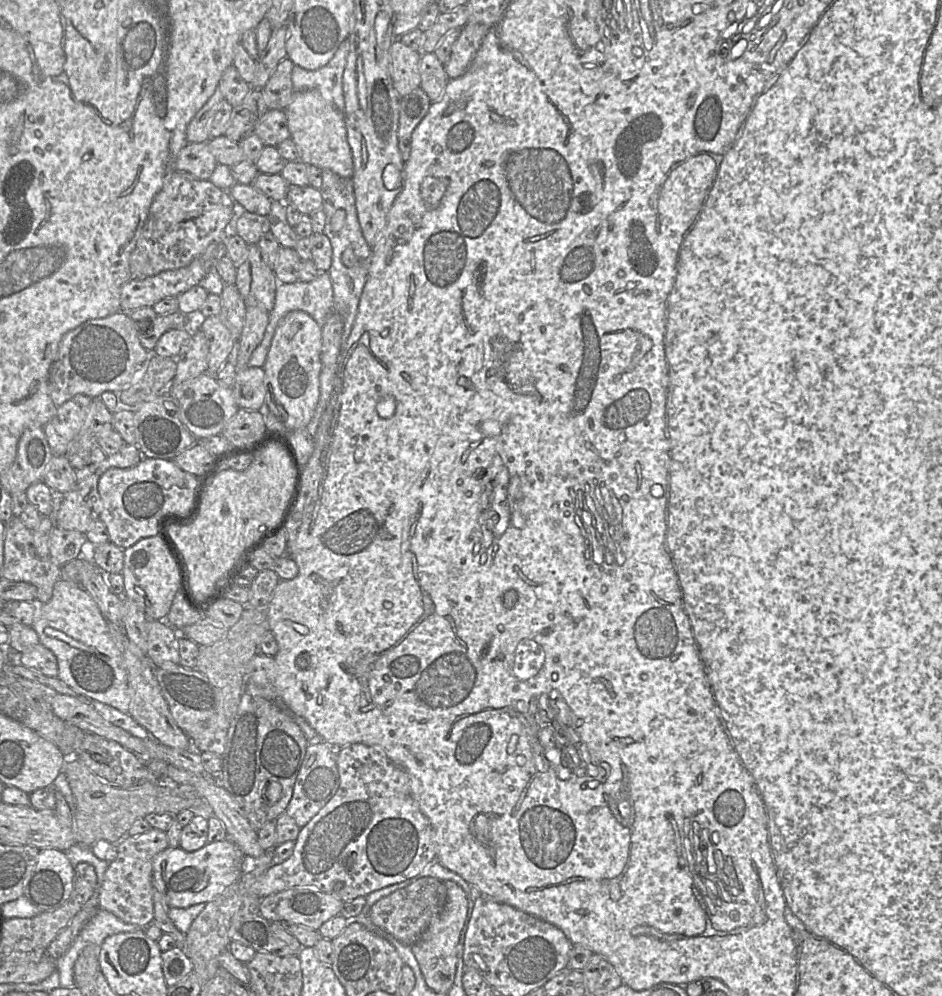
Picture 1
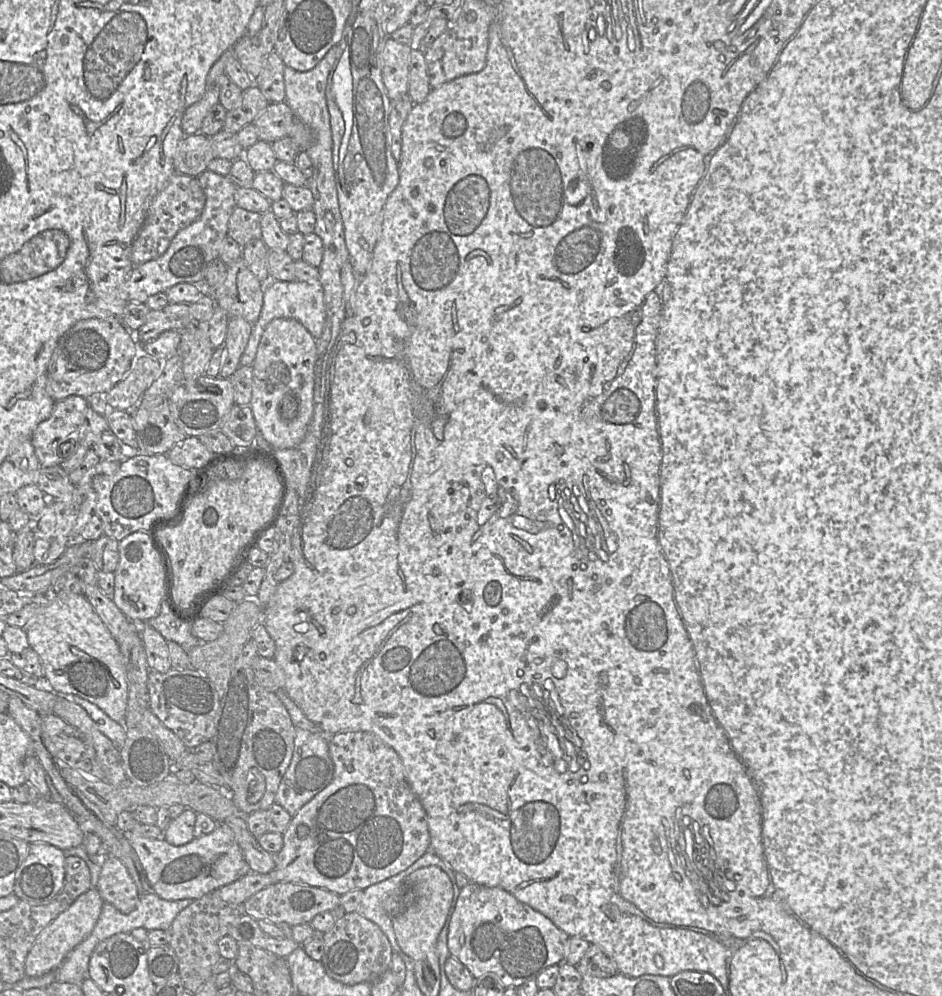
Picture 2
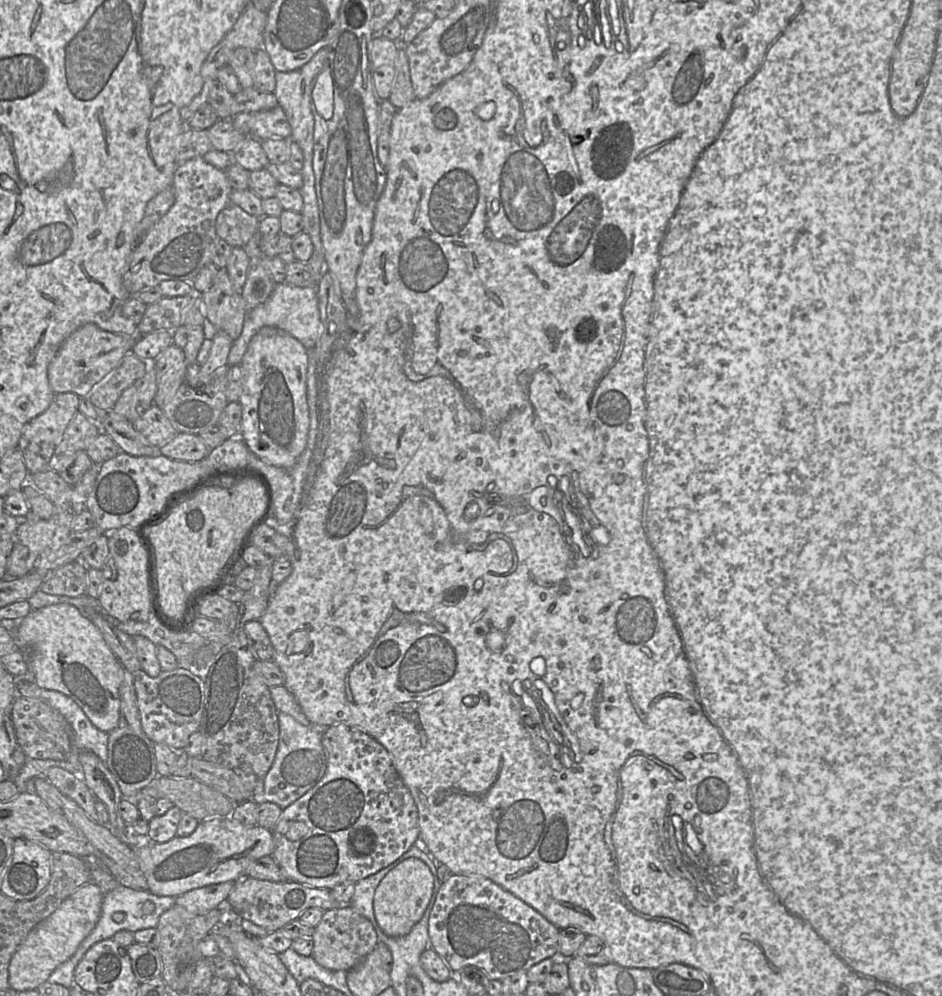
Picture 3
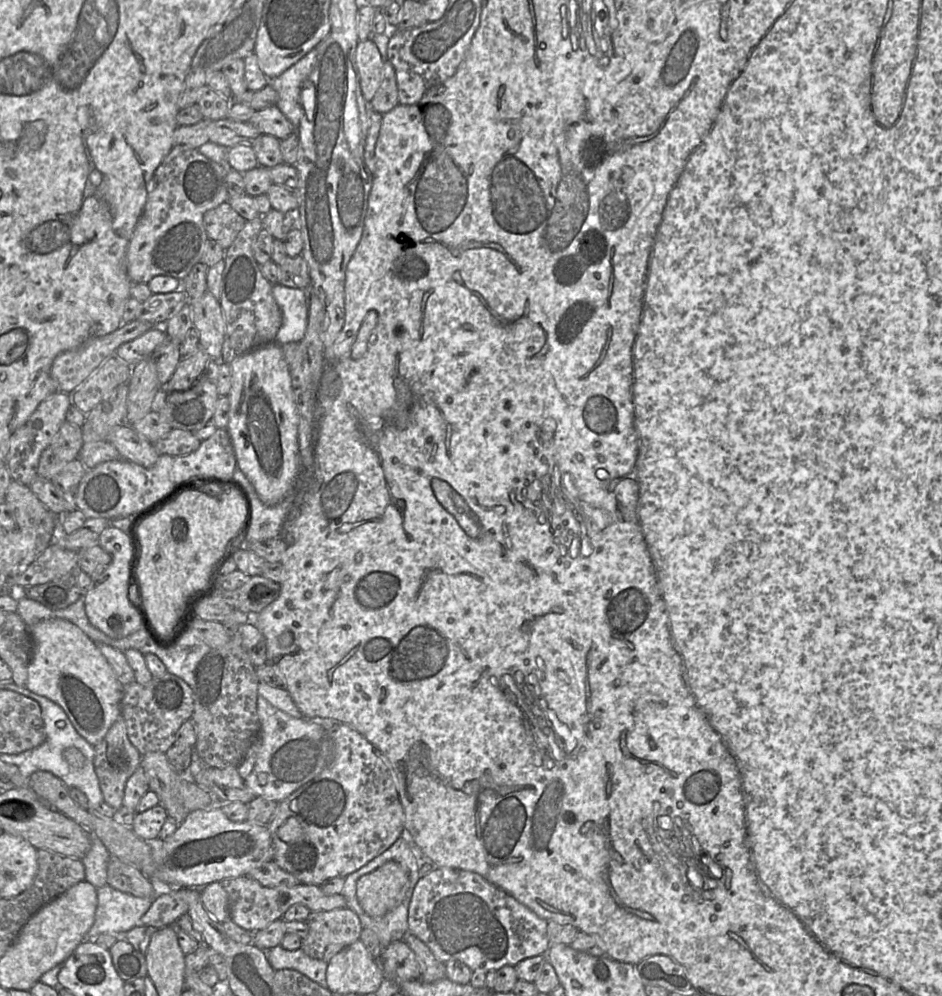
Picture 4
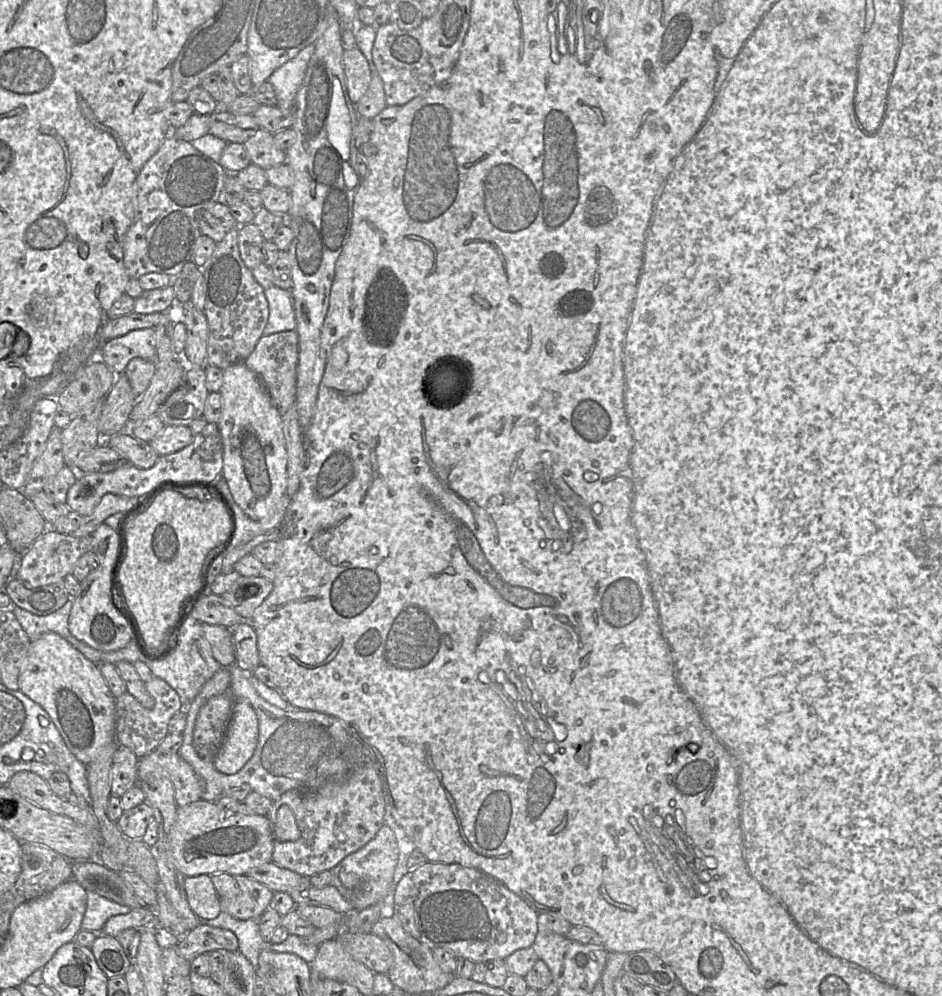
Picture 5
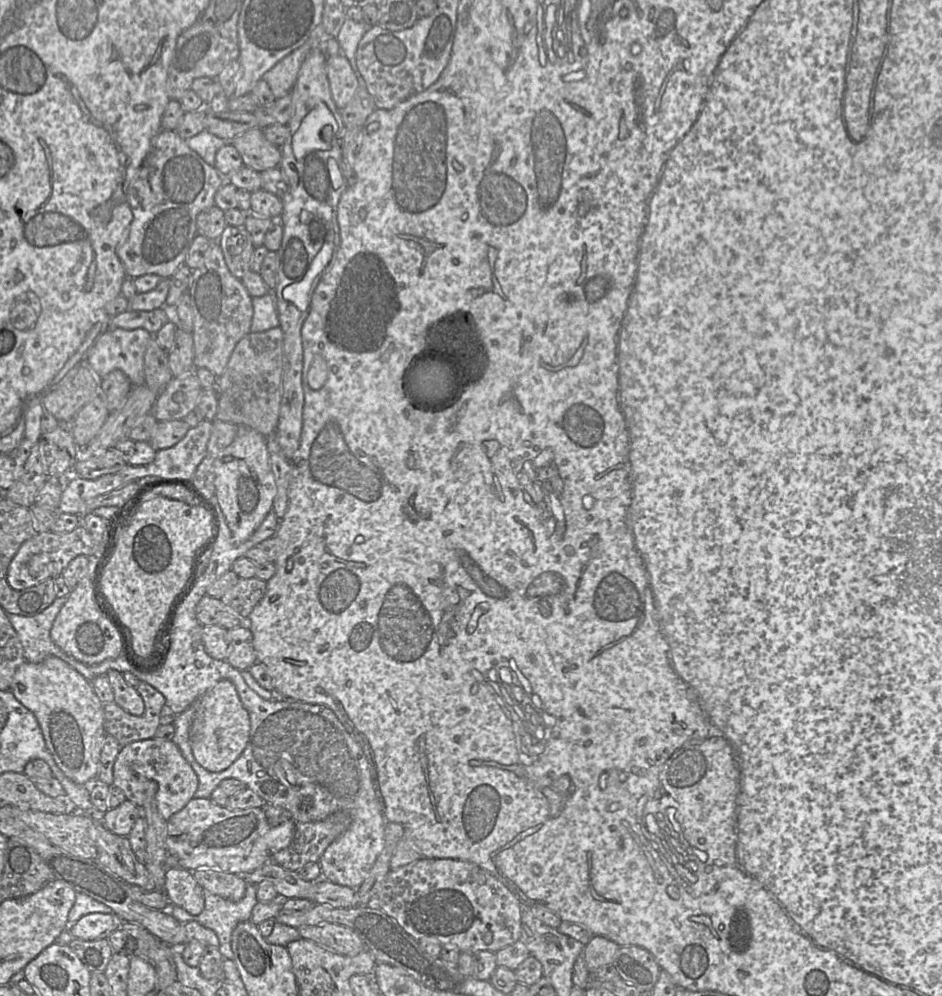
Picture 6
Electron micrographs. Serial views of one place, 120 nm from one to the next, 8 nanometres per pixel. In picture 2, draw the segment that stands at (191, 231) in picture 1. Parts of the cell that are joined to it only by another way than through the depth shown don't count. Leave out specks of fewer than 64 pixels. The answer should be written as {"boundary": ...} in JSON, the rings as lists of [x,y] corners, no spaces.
{"boundary":[[[175,173],[152,201],[145,221],[132,245],[134,266],[157,259],[165,253],[173,237],[194,222],[205,205],[205,194],[196,177]]]}

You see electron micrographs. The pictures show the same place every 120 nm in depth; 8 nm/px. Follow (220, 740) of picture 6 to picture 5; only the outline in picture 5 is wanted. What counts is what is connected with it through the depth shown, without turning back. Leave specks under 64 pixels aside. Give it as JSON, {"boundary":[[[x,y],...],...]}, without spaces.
{"boundary":[[[236,700],[224,741],[213,764],[217,771],[233,775],[253,756],[258,743],[259,723],[254,709]]]}

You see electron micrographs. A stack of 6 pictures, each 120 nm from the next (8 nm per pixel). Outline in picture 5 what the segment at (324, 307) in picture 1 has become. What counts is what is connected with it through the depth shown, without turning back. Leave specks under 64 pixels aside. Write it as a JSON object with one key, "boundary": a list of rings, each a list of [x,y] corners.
{"boundary":[[[272,286],[264,290],[269,306],[269,317],[263,335],[296,330],[291,291]]]}

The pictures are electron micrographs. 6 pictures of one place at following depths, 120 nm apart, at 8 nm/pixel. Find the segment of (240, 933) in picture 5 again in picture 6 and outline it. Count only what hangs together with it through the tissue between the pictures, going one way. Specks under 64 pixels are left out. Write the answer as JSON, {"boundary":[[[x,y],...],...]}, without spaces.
{"boundary":[[[248,882],[245,895],[239,902],[231,902],[204,891],[204,910],[192,915],[183,908],[169,904],[169,913],[180,923],[195,921],[214,931],[219,939],[219,951],[224,958],[232,959],[231,936],[235,927],[251,920],[252,909],[257,902],[256,885]]]}

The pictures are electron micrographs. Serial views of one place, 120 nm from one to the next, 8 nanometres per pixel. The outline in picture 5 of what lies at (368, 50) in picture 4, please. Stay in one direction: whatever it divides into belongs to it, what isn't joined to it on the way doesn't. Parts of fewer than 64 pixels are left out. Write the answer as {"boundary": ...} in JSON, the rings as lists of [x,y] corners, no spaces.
{"boundary":[[[357,47],[344,50],[342,62],[347,94],[349,99],[356,104],[369,88],[371,82],[370,64]]]}

